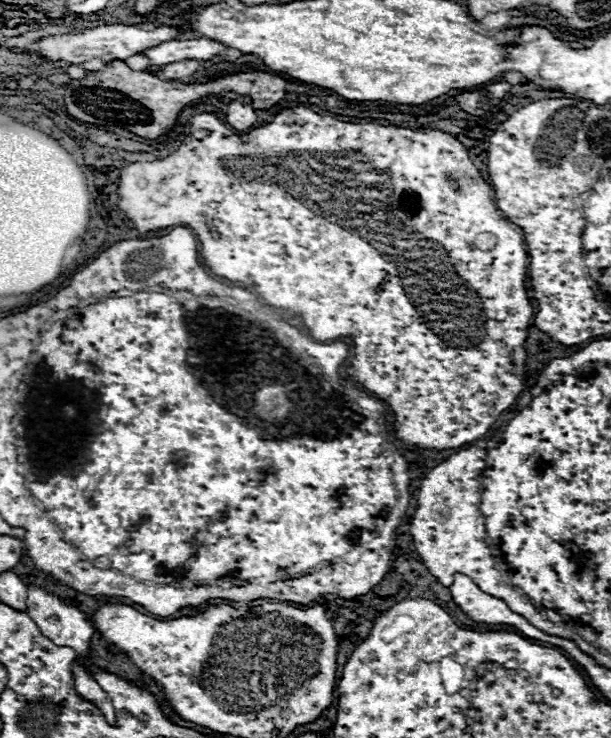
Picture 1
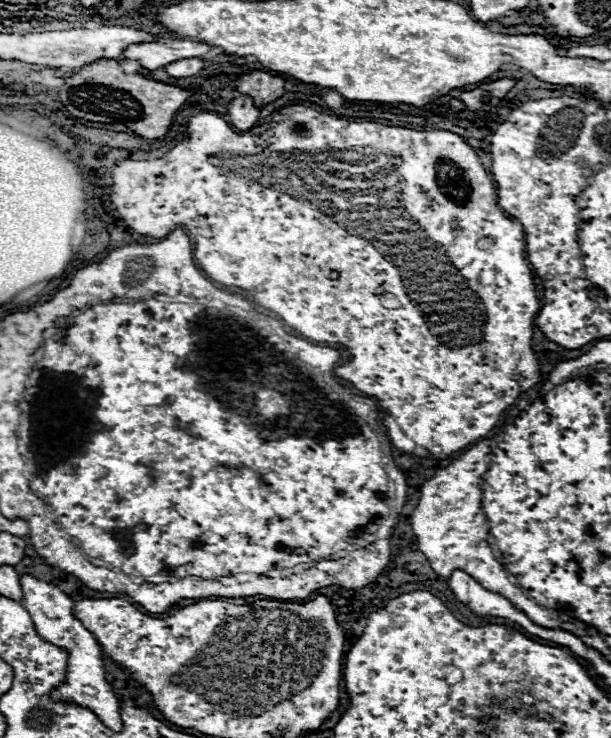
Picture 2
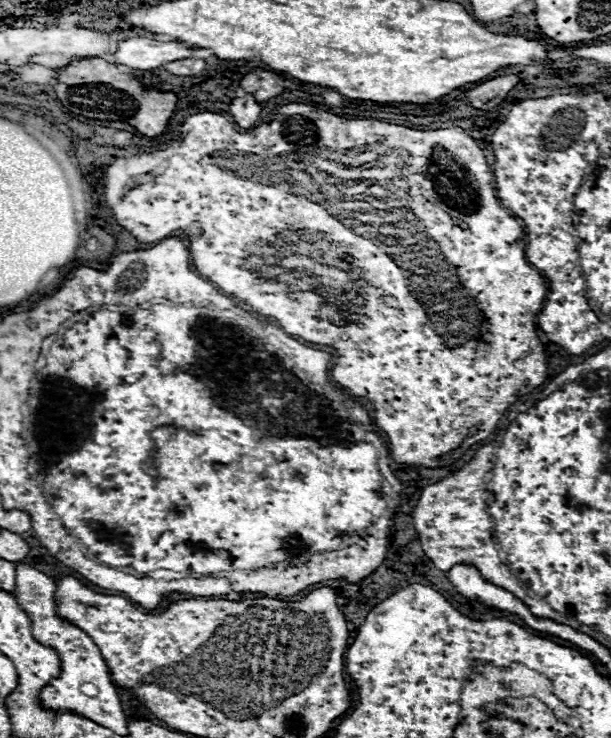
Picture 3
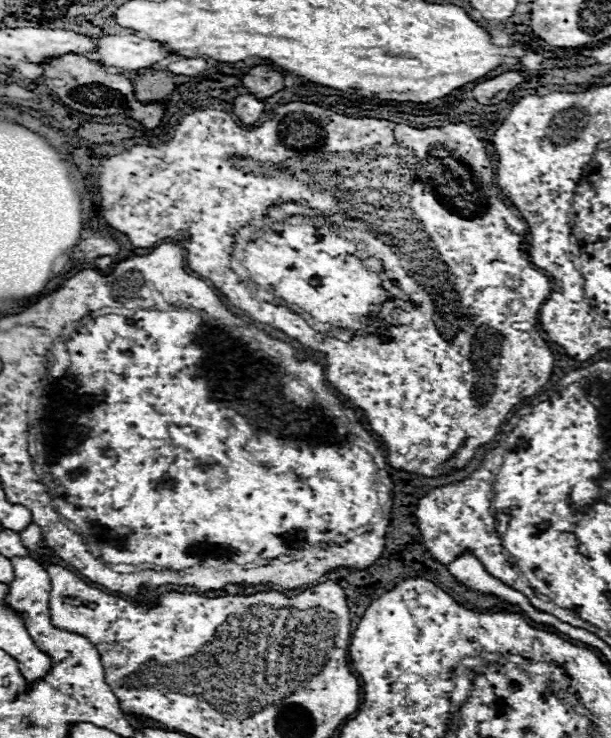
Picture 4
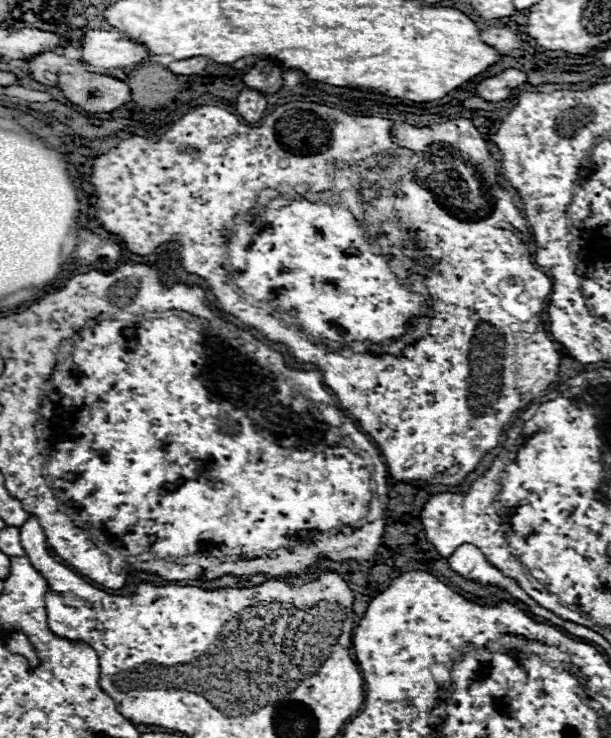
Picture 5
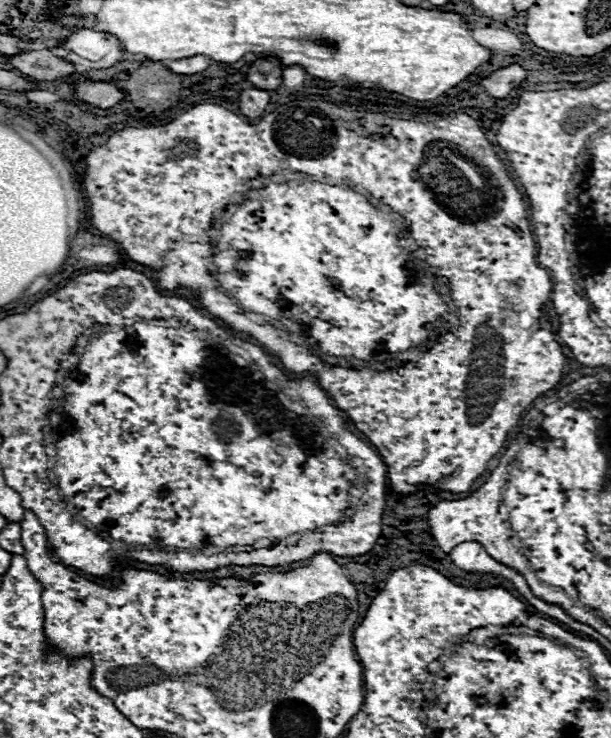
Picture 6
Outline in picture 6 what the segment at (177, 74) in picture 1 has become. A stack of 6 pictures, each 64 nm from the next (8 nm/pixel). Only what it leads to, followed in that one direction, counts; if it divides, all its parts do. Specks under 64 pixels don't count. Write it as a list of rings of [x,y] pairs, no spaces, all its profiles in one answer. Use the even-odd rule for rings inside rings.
[[[192,56],[188,60],[172,60],[168,68],[176,74],[198,74],[198,72],[204,72],[208,64],[210,64],[208,56]]]

